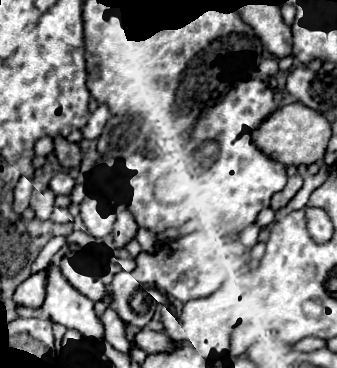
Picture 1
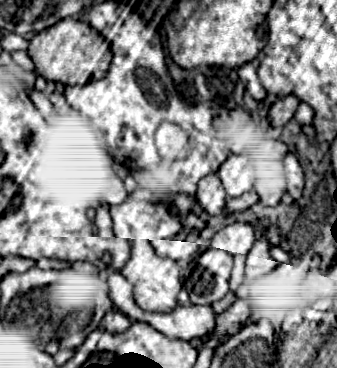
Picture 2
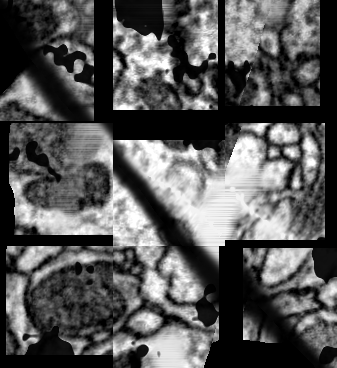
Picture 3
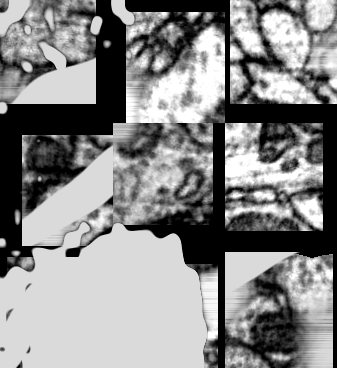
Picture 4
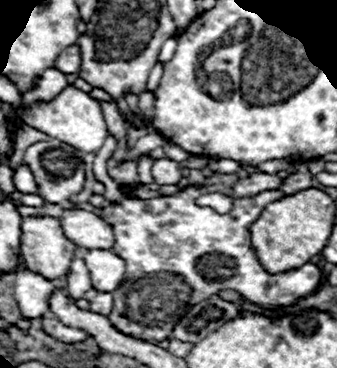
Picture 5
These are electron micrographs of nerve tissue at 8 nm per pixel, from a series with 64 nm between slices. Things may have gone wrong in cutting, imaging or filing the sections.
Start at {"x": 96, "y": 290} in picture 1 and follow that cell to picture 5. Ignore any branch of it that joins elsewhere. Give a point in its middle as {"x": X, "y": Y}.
{"x": 44, "y": 250}

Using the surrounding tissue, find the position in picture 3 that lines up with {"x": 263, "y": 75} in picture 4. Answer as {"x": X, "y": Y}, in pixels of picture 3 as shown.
{"x": 312, "y": 291}

